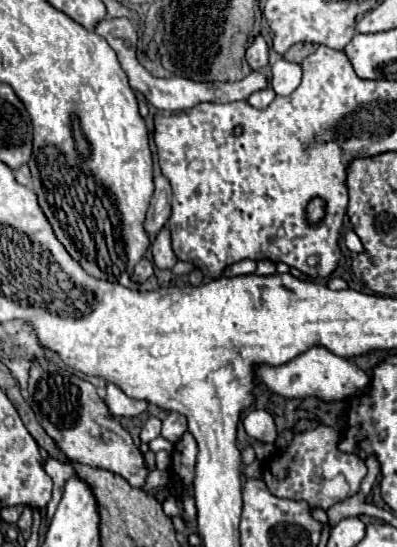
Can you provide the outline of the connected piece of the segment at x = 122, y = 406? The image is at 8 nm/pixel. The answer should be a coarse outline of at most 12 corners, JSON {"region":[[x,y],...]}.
{"region":[[107,384],[105,404],[115,418],[147,410],[145,400],[129,398],[115,384]]}

